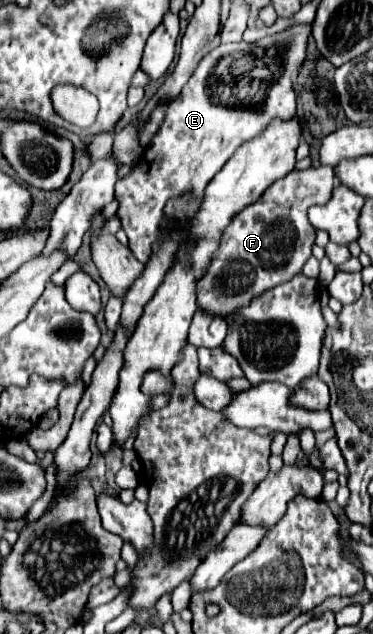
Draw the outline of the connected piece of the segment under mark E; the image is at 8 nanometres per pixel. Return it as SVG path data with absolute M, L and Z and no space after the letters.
M293 24L285 32L261 38L251 46L251 50L243 54L235 54L235 50L231 50L233 58L229 62L227 58L223 58L223 44L201 58L191 80L181 88L181 94L169 104L167 116L163 120L163 126L155 134L153 144L145 150L135 170L127 178L115 184L115 198L119 200L117 216L121 218L121 228L129 238L129 248L139 262L143 264L147 262L151 254L151 244L161 236L159 226L165 224L163 206L171 196L193 192L195 198L201 198L205 186L243 142L259 136L259 132L267 128L267 122L275 118L287 120L295 116L297 96L295 96L293 80L305 62L311 32L313 32L313 24Z

